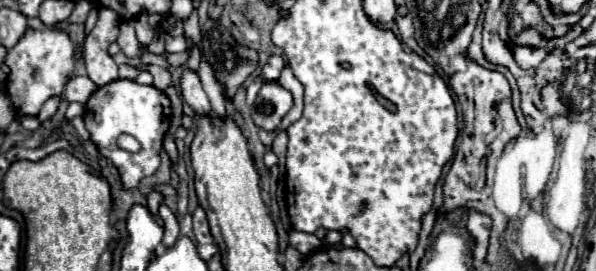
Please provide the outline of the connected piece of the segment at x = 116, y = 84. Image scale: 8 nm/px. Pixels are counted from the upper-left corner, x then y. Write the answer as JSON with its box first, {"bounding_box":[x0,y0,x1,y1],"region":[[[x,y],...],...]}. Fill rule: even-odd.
{"bounding_box":[84,79,172,189],"region":[[[116,79],[104,87],[98,87],[92,97],[86,103],[84,109],[84,121],[86,129],[90,131],[90,139],[100,151],[102,157],[106,157],[120,173],[122,189],[134,189],[138,187],[140,179],[152,175],[160,165],[160,149],[164,135],[168,133],[172,117],[170,99],[164,91],[156,89],[154,85],[140,85],[130,79]],[[120,133],[130,133],[138,139],[142,149],[138,153],[124,151],[116,145],[116,137]]]}

